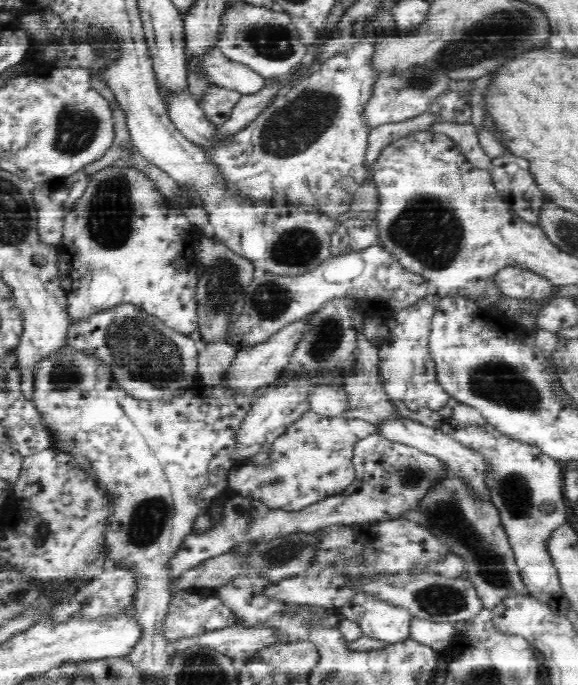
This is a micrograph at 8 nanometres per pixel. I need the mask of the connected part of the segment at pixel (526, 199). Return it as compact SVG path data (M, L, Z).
M508 153L494 159L490 170L496 189L502 193L503 199L511 204L514 213L524 220L524 223L539 226L544 208L548 206L550 199L547 193L540 188L539 182L536 182L535 174L532 174L532 162Z

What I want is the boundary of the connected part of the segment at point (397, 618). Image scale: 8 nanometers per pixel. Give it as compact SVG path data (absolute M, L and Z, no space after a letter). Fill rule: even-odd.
M371 592L358 593L338 612L344 619L358 623L364 635L390 643L399 643L410 636L411 622L415 617L401 604L392 604Z

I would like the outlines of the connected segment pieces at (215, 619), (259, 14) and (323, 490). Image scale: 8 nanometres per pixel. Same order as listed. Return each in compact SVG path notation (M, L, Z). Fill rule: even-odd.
M200 586L177 590L177 593L171 596L160 622L161 624L157 626L157 635L166 640L169 646L182 640L194 640L210 632L243 624L237 613L219 595L218 588Z
M250 5L240 11L228 11L227 15L224 14L221 20L223 23L222 32L219 36L219 47L221 51L230 60L253 68L258 74L261 74L268 80L276 79L282 75L288 75L308 56L308 46L300 40L298 29L292 22L290 15L282 11L272 11L272 9Z
M314 411L307 412L292 424L286 433L279 436L273 442L275 448L275 462L268 467L248 467L234 466L227 475L228 489L244 498L252 499L262 503L268 509L299 514L304 507L324 500L338 492L342 492L349 484L355 480L355 455L356 443L366 439L372 433L376 433L377 428L369 424L367 420L348 418L328 418L316 414Z

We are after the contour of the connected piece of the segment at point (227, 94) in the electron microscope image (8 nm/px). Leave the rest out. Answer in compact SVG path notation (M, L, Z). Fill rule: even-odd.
M214 86L203 104L204 114L214 124L223 125L231 119L234 107L242 98L243 94L238 91Z

